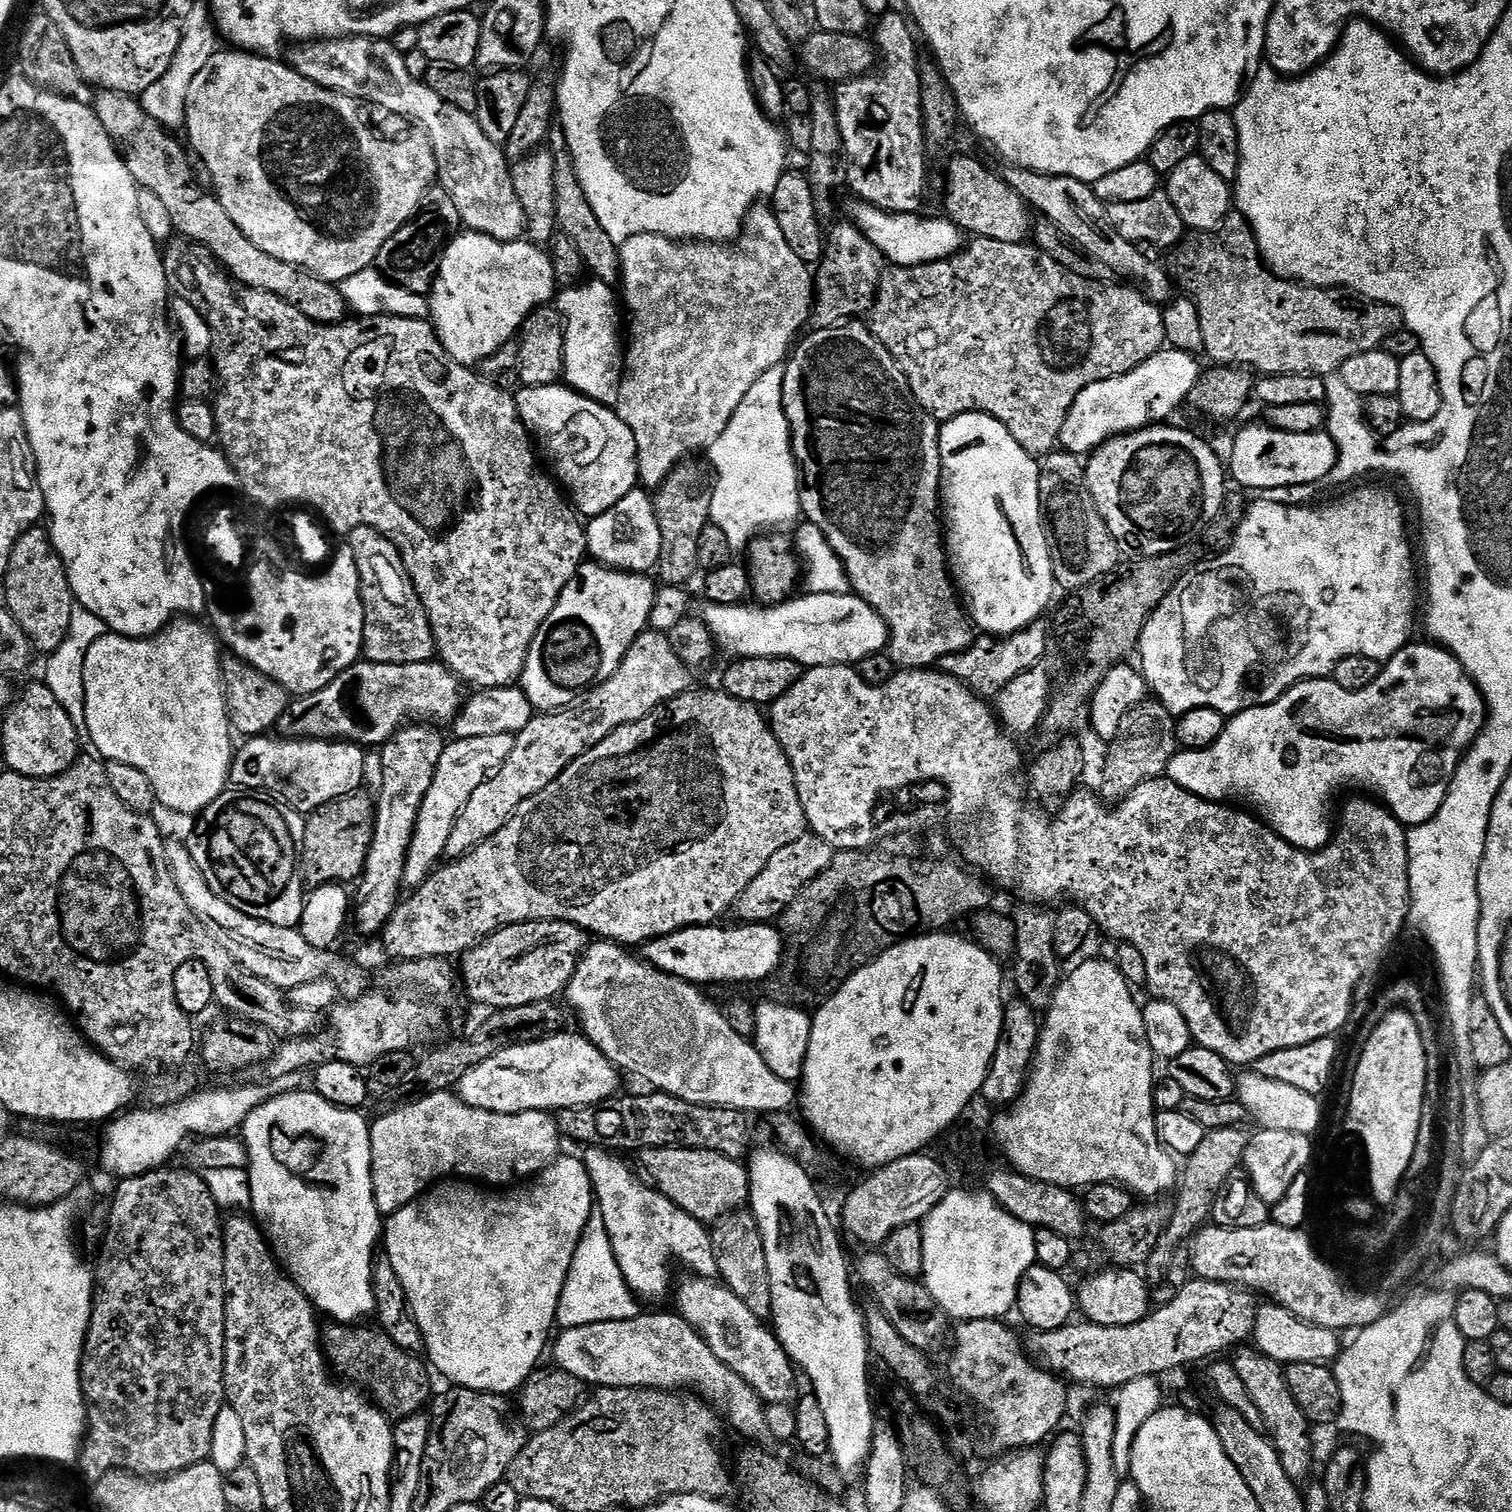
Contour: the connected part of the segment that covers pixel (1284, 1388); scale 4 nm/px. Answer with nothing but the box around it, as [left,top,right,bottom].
[1232,1349,1312,1482]

